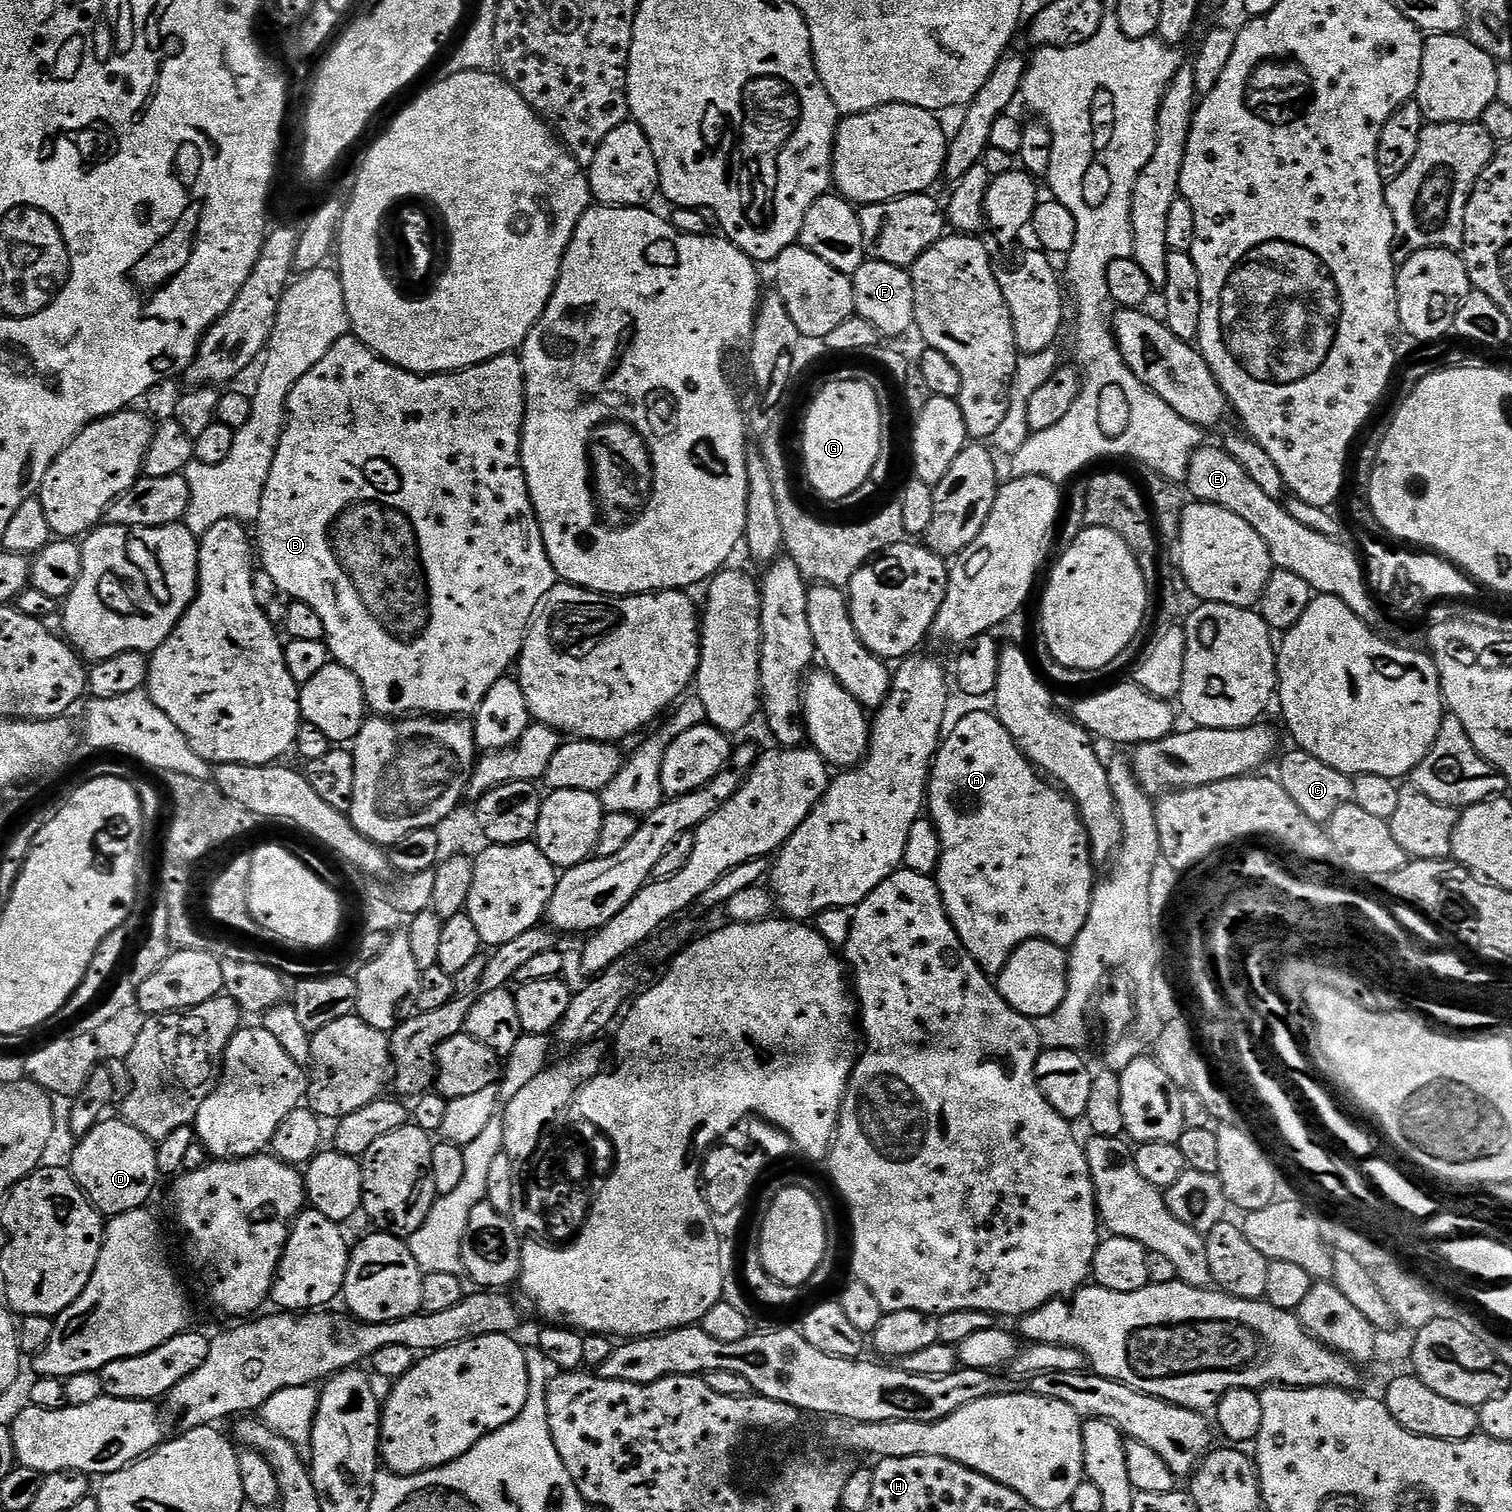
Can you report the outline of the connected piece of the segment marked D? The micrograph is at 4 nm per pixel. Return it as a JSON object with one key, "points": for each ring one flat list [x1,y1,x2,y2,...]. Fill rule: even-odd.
{"points":[[123,1118,108,1119,101,1119,87,1134,79,1137,77,1144,80,1145,72,1152,70,1171,76,1185,96,1211,111,1218,145,1207,156,1188,160,1171,156,1161,156,1144,151,1138]]}

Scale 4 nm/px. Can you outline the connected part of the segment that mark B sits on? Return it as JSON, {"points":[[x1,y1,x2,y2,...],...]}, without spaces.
{"points":[[349,334,334,342,330,350,326,350,326,358,314,366,294,386,294,390,288,399,288,410,284,433,280,439,278,450,274,454,274,466,270,466,270,474,266,478,264,493,260,499,260,513,254,521,254,544,258,549,258,560,262,563,262,571,274,578,274,586,277,593,284,592,293,601,314,606,318,618,322,618,324,627,324,640,328,645,331,659,335,663,346,666,362,682,364,691,364,703,377,716,389,718,404,718,409,714,431,714,437,718,460,718,465,714,475,713,480,707,482,698,494,686,494,682,505,679,508,667,515,665,520,659,520,651,524,645,524,636,528,633,528,625,532,622,532,615,536,613,536,607,546,598,550,589,555,588,558,577,550,558,546,554,544,539,540,533,540,524,536,520,536,511,532,509,532,499,528,493,528,483,524,477,524,468,520,464,520,438,524,434,524,361,519,355,509,354,490,358,473,368,464,368,460,372,441,372,435,376,422,376,418,372,408,372,404,368,394,366,389,360,383,360,376,352,370,351,361,340]]}

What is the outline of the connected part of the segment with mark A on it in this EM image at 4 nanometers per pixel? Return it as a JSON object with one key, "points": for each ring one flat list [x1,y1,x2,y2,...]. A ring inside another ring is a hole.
{"points":[[991,711,968,712,956,725,947,729,941,739,932,761,928,777,928,795,926,797,926,812,932,825,938,830,942,838,942,858,936,867,934,879,940,887,940,897,944,903,946,914,966,950,978,962,983,972,999,974,1006,966,1010,954,1018,946,1028,940,1049,940,1051,944,1071,946,1082,934,1082,926,1086,926,1086,918,1090,914,1092,892,1098,883,1097,869,1092,862,1092,847,1088,841,1088,831,1076,804,1067,792,1061,790,1055,783,1049,782,1022,754,1020,747,1013,742,1006,726]]}

